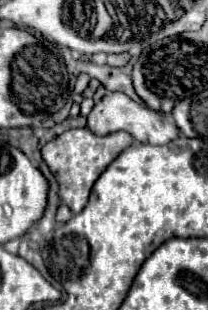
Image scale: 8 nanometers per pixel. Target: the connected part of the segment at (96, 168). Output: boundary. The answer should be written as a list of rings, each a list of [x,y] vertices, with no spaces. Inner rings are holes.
[[[88,127],[82,129],[68,129],[50,143],[42,147],[42,159],[54,173],[60,183],[60,197],[62,203],[70,207],[72,213],[80,213],[88,201],[92,185],[96,179],[106,171],[106,167],[126,149],[132,145],[132,135],[126,131],[116,131],[108,135],[94,135]]]

